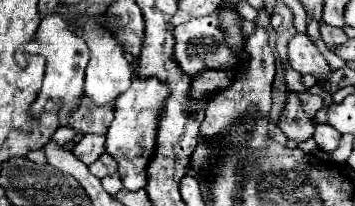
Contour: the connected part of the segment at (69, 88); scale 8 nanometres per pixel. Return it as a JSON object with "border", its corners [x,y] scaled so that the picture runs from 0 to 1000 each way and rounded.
{"border":[[[132,78],[121,87],[104,184],[93,204],[70,214],[70,243],[82,262],[121,262],[132,282],[121,427],[93,505],[93,544],[115,544],[132,485],[177,495],[189,515],[206,515],[234,466],[234,398],[239,398],[239,320],[251,301],[251,233],[234,194],[234,165],[206,165],[189,146],[189,97],[177,78]]]}

